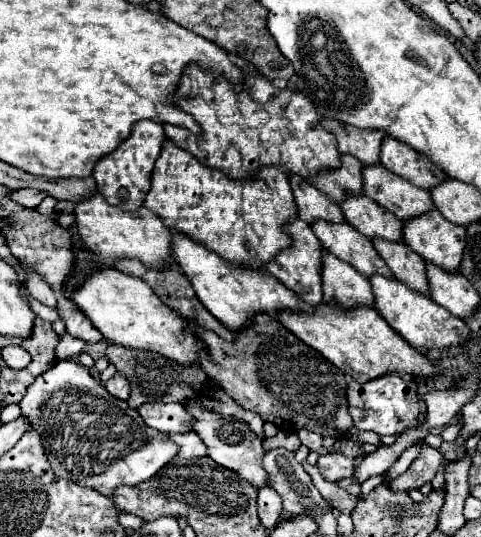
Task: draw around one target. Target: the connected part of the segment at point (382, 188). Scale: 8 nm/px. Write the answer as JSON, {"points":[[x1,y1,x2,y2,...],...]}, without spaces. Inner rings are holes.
{"points":[[383,164,363,166,363,192,391,210,399,220,407,220,435,208,427,190,397,176]]}

